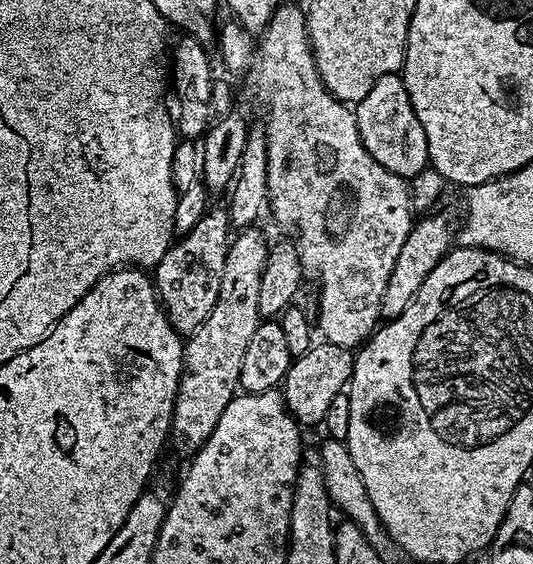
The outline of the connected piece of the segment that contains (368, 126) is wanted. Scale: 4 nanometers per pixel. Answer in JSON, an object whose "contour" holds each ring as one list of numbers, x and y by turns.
{"contour":[[387,73,378,79,378,83,370,87,370,95,355,102,354,112,366,151,370,151,370,155,374,155,374,159,382,163,386,171,405,179,414,179,429,168,426,131,422,131,422,123,418,123,418,115,414,115,403,76]]}

